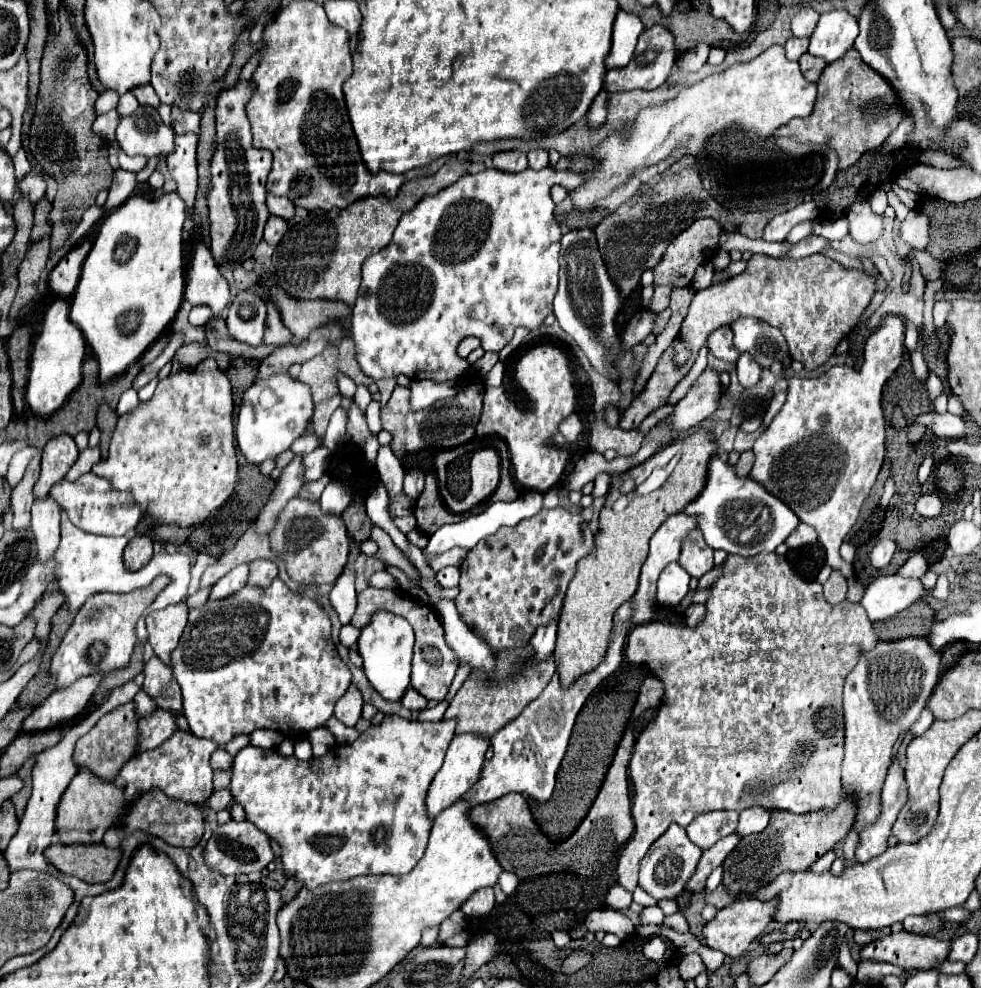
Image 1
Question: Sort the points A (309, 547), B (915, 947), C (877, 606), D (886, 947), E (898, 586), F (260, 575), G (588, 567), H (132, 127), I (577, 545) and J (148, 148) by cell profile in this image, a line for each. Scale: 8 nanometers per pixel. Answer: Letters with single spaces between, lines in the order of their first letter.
A
B D
C E
F
G
H J
I

